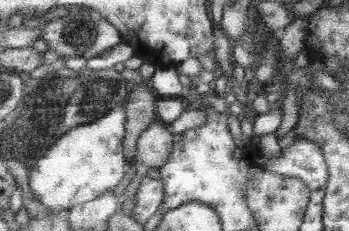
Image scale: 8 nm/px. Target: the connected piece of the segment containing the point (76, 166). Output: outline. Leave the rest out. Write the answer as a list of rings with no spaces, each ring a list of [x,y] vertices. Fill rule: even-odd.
[[[125,105],[117,106],[102,119],[70,130],[44,153],[44,158],[32,163],[29,184],[33,198],[48,209],[70,211],[114,190],[126,174],[126,109]]]

